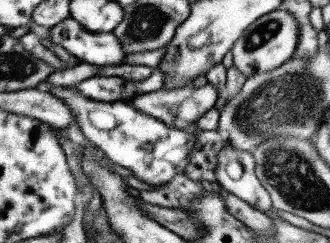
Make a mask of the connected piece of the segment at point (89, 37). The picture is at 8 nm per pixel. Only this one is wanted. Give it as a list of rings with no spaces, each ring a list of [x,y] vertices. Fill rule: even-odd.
[[[72,17],[51,27],[49,40],[60,44],[79,62],[100,67],[120,65],[130,54],[123,51],[121,42],[111,32],[90,32]]]

